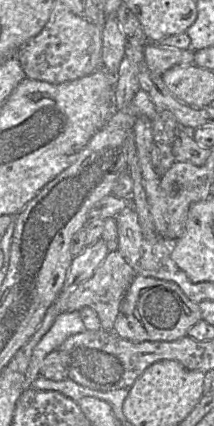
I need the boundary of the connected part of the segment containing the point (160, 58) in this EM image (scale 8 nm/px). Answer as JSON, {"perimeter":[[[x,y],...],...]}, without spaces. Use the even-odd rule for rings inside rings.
{"perimeter":[[[149,41],[144,46],[144,58],[151,71],[162,75],[173,66],[194,63],[194,50],[163,47]]]}

